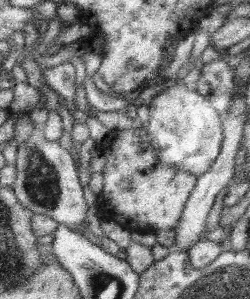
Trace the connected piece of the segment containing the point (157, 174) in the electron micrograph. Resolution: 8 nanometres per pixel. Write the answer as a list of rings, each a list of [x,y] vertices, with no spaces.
[[[135,125],[130,130],[114,130],[100,143],[99,151],[105,157],[103,171],[103,188],[98,198],[98,208],[103,218],[114,220],[129,231],[155,232],[175,227],[181,218],[187,199],[195,188],[197,175],[177,170],[161,163],[150,145],[150,138],[145,128]]]

